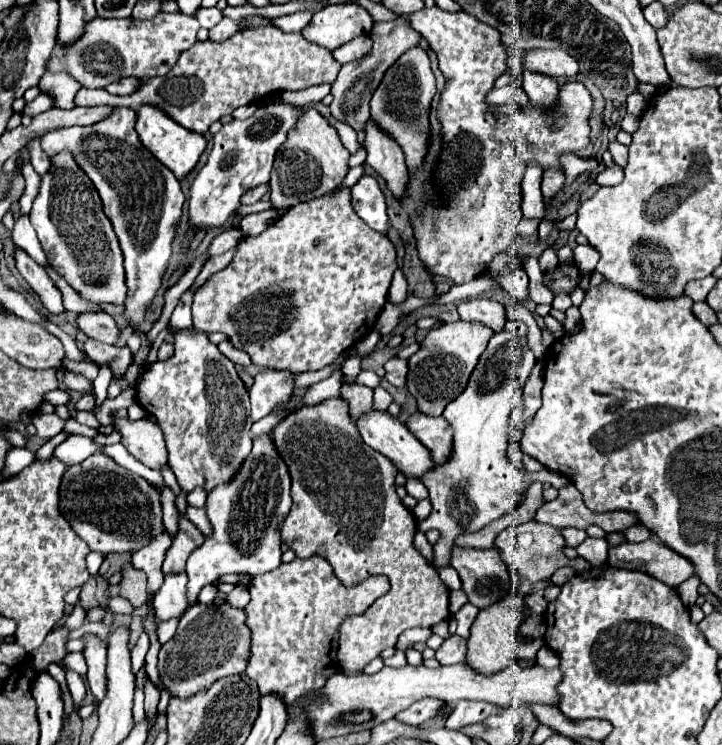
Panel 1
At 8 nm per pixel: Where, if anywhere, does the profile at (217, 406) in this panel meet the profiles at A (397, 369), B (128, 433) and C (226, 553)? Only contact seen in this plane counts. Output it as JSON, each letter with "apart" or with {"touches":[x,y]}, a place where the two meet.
{"A":"apart","B":{"touches":[165,441]},"C":{"touches":[237,470]}}

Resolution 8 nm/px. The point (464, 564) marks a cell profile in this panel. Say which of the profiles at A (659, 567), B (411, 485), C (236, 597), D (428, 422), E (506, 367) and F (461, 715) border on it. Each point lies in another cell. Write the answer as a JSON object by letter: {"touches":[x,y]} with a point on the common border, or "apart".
{"A":"apart","B":"apart","C":"apart","D":"apart","E":{"touches":[450,554]},"F":"apart"}

